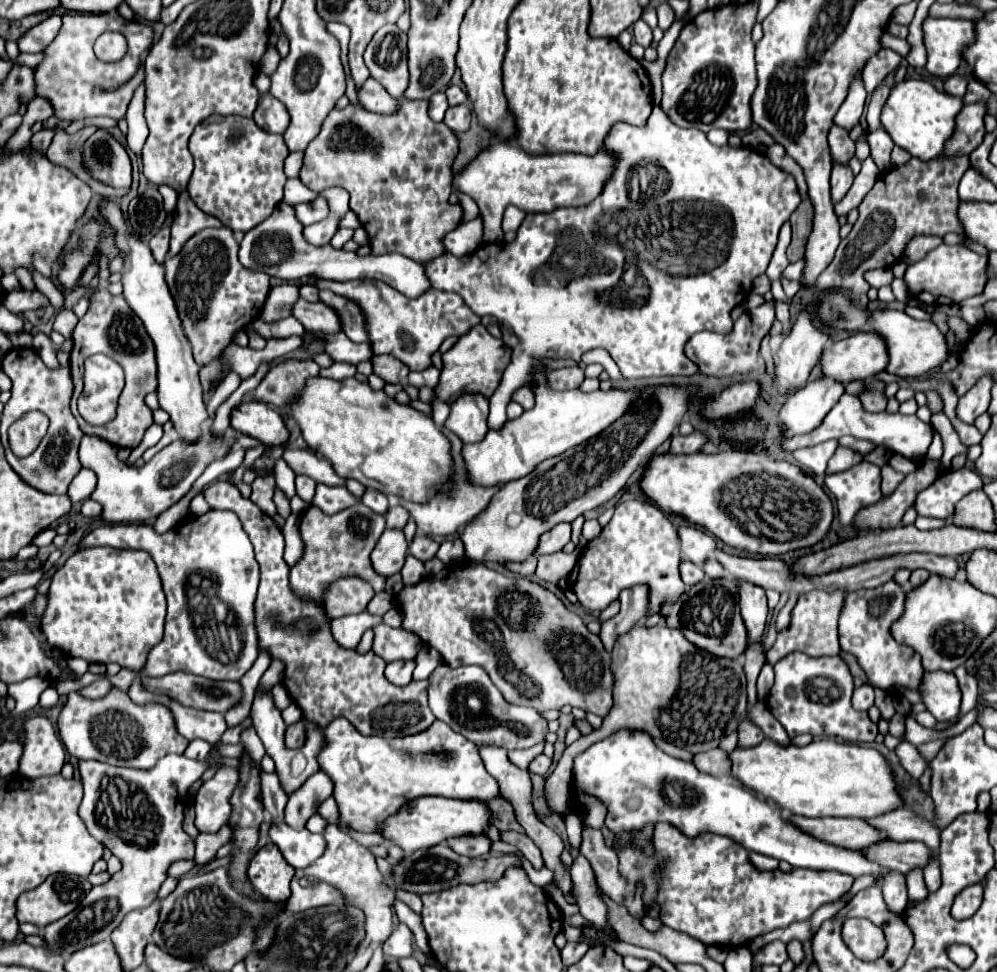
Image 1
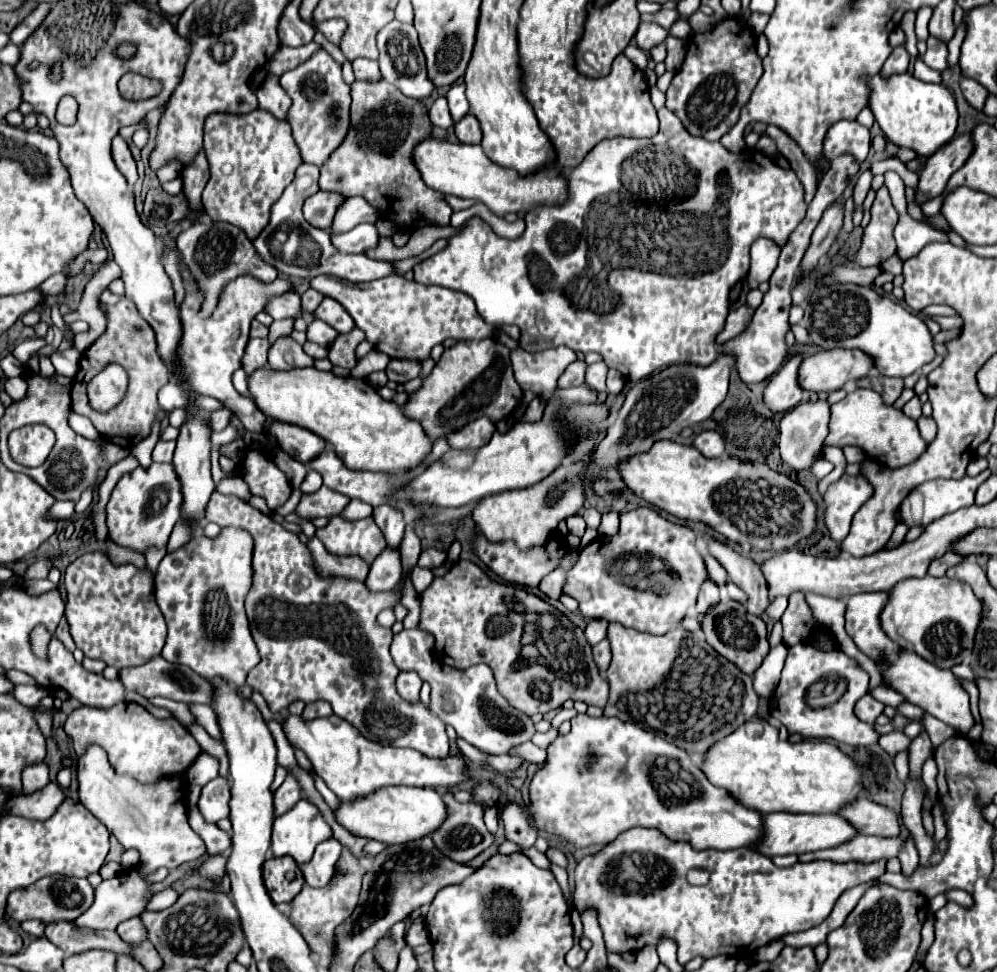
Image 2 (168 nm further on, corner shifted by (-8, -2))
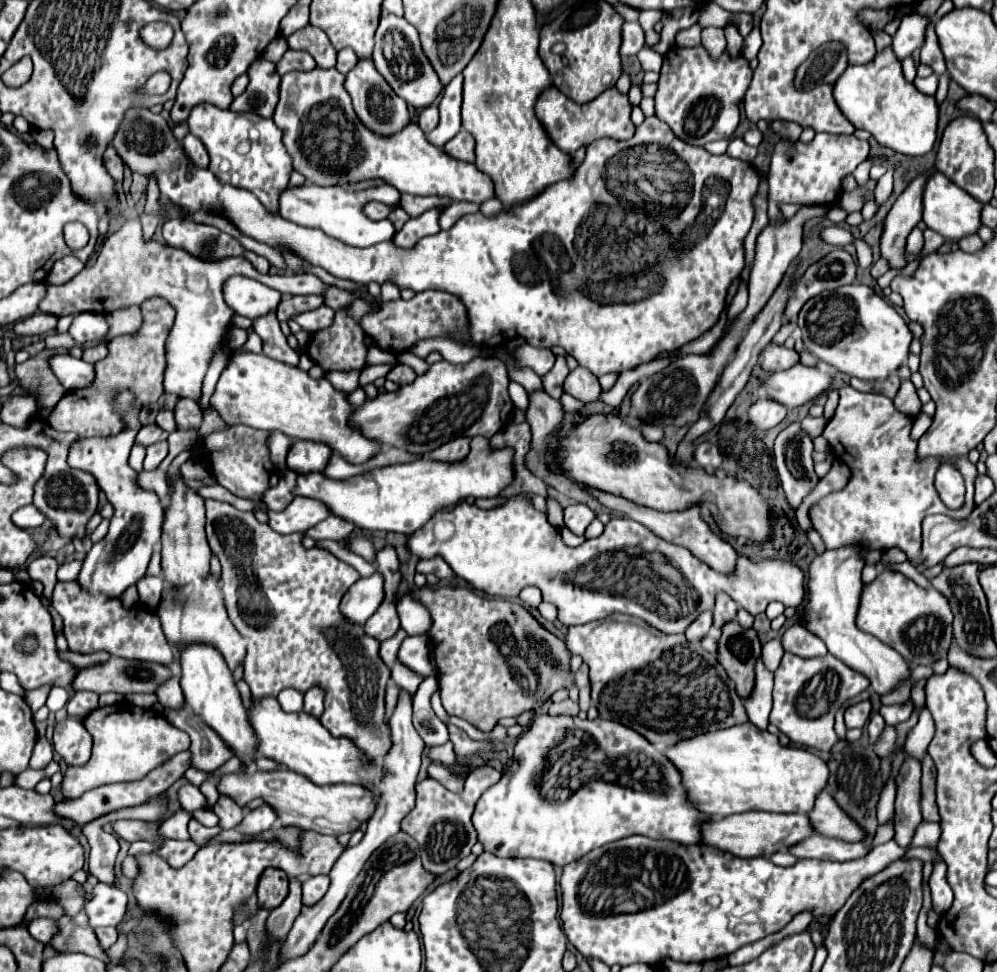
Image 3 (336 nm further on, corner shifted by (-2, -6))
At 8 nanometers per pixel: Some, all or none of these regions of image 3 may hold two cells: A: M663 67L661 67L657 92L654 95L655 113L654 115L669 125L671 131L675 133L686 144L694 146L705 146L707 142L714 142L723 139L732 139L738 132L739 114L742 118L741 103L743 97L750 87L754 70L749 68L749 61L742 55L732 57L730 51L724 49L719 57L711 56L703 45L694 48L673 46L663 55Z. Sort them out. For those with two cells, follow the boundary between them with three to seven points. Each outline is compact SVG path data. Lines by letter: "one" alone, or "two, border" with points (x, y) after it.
A: one

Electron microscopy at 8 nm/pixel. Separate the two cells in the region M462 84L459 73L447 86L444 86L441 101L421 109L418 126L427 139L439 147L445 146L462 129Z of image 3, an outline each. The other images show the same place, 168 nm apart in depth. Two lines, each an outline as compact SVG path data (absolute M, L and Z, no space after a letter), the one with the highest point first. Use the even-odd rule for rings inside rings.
M459 73L447 86L438 103L439 125L427 134L427 139L439 147L445 146L462 129L462 84L463 76Z
M433 103L421 109L421 113L418 115L418 126L423 129L423 132L427 135L439 125L439 119L438 104Z

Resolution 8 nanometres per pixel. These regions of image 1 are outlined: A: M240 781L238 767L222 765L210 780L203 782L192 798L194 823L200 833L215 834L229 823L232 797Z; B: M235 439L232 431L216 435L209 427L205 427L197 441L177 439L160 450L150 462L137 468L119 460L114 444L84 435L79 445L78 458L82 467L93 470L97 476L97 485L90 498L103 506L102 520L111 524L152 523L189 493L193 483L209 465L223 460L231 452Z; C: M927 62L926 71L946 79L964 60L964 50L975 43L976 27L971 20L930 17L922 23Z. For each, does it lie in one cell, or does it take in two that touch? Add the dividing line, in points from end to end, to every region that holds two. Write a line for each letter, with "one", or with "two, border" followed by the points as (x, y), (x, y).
A: one
B: one
C: one

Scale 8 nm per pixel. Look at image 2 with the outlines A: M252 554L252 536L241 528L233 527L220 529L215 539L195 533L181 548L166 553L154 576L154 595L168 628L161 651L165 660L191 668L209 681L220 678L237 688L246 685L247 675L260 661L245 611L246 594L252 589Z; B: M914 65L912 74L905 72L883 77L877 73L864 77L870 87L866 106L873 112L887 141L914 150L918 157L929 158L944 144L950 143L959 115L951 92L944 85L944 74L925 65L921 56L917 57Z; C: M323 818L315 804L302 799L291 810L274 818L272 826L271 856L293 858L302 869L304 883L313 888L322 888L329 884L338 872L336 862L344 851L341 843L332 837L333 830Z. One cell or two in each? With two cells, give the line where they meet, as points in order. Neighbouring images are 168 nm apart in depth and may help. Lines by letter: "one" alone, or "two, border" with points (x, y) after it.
A: one
B: two, border (911, 74), (923, 81), (936, 82), (943, 85)
C: two, border (331, 837), (322, 840), (315, 847), (311, 858), (300, 867)

